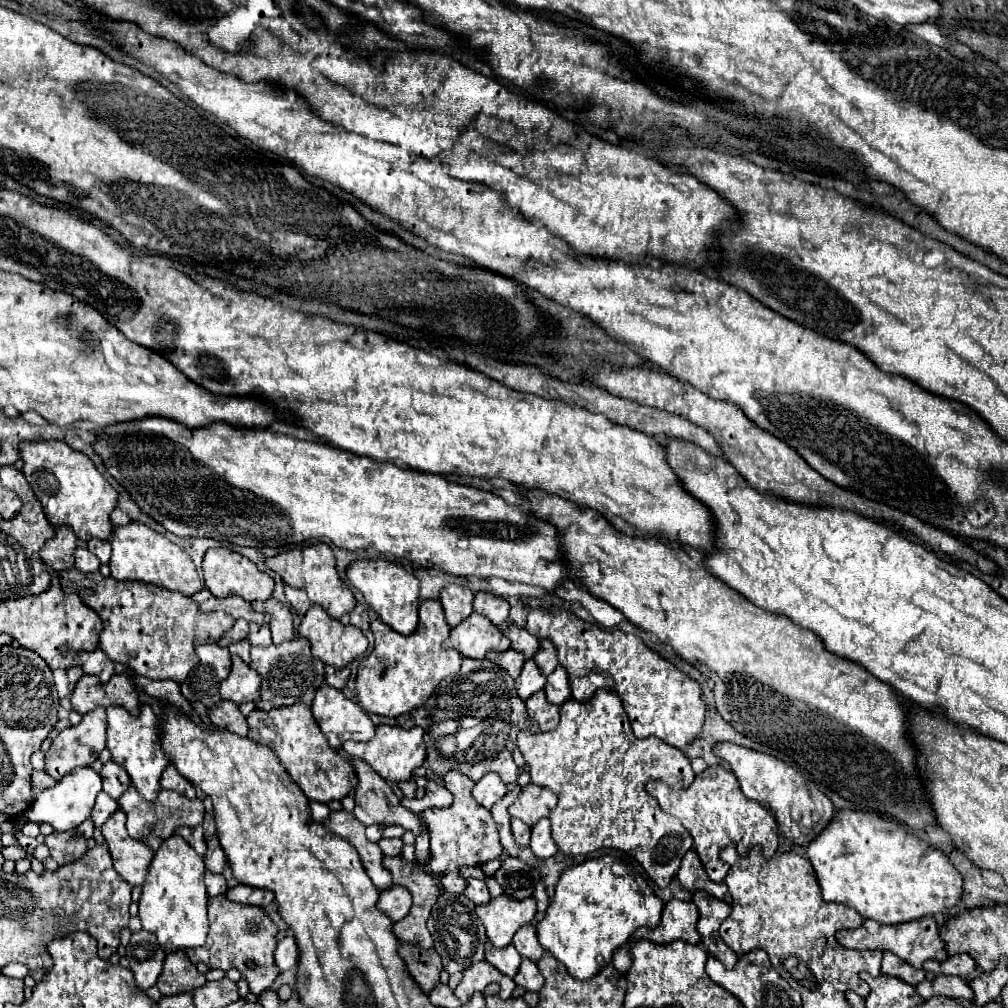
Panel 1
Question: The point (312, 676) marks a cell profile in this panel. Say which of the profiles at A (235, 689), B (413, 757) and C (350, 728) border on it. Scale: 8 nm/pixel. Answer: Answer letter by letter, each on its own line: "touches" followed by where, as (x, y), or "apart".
A: touches (260, 681)
B: apart
C: touches (315, 693)

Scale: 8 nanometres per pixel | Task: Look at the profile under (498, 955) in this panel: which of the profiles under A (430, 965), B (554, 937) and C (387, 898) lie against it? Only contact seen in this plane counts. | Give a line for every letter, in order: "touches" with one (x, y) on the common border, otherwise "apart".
A: apart
B: apart
C: apart

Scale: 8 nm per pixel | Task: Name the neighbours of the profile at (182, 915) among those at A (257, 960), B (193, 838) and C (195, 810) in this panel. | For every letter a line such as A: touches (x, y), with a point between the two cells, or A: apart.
A: touches (208, 928)
B: touches (189, 844)
C: touches (164, 841)

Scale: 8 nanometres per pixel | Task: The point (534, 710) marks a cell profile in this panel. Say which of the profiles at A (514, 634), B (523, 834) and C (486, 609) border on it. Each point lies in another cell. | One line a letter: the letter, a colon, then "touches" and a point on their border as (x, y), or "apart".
A: apart
B: apart
C: apart

